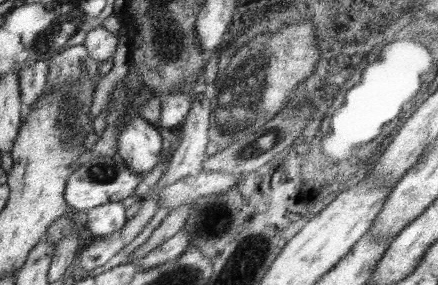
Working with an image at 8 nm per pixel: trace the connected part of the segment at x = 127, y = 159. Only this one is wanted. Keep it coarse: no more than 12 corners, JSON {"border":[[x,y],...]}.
{"border":[[143,116],[118,135],[116,155],[142,179],[162,157],[162,138]]}

